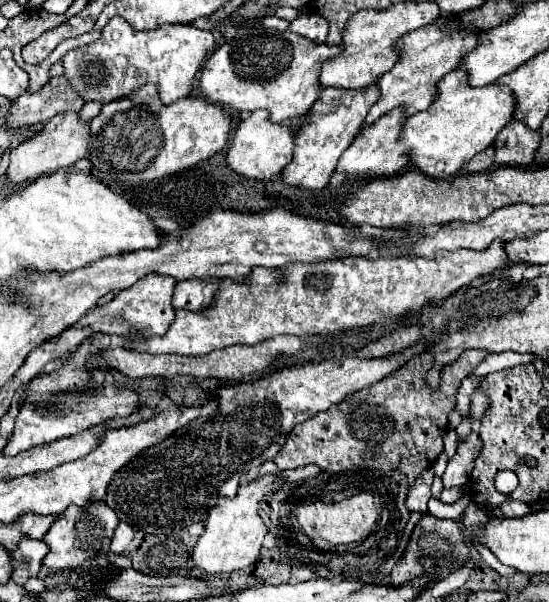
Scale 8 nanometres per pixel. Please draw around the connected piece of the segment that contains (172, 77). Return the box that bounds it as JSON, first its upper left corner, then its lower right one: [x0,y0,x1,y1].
[63,18,217,104]

